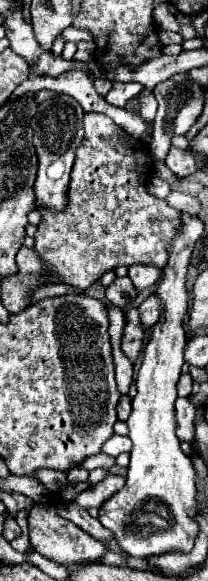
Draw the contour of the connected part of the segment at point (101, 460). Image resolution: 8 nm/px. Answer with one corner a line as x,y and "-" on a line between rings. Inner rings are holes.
95,454
95,456
89,456
89,458
85,458
85,460
77,462
77,464
73,464
73,468
93,470
93,468
103,466
103,468
107,468
107,470
109,470
113,464
115,464
115,458
109,458
109,456
105,456
105,454

